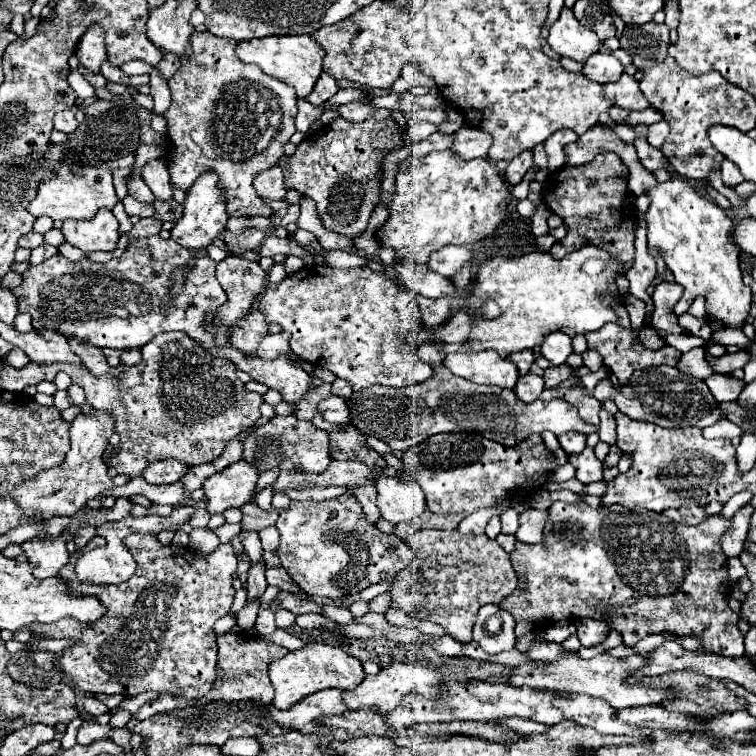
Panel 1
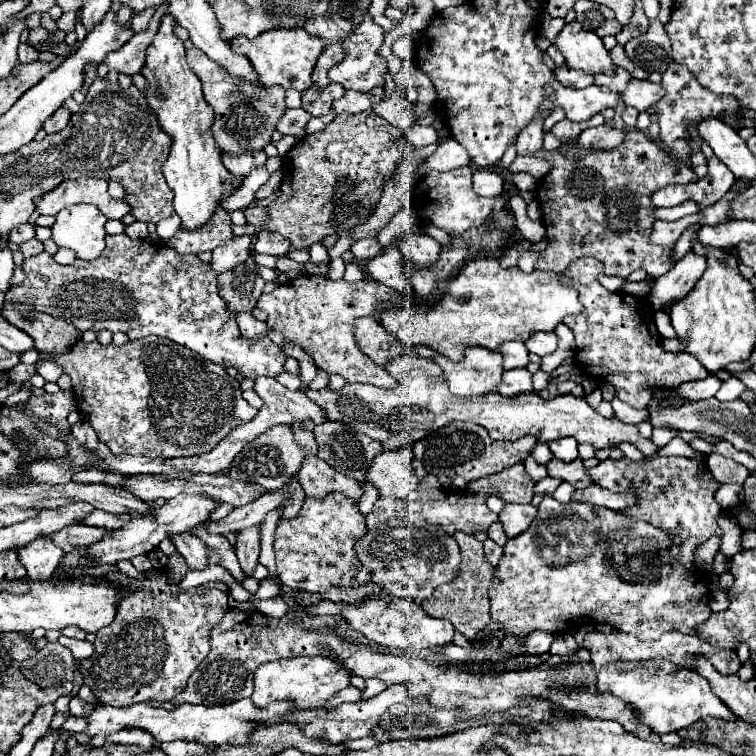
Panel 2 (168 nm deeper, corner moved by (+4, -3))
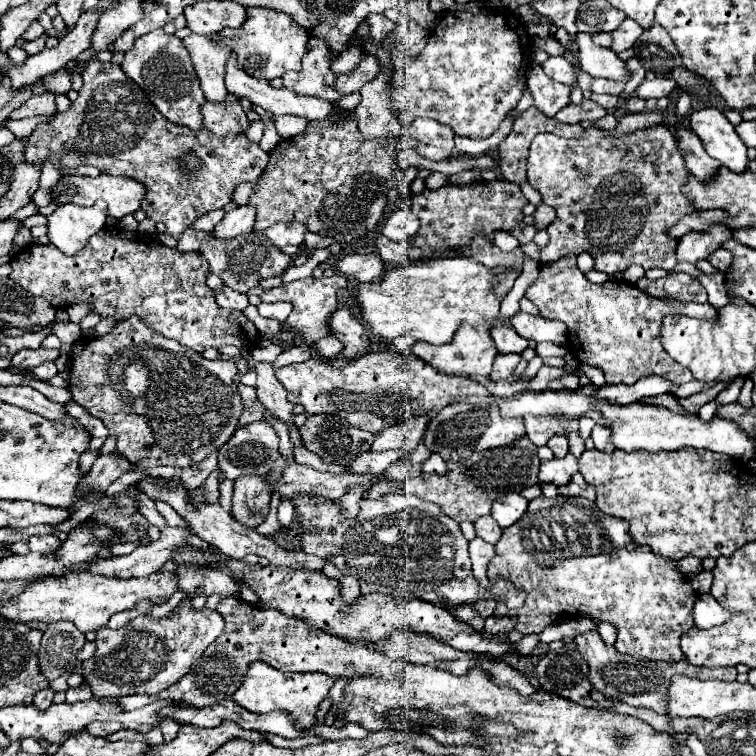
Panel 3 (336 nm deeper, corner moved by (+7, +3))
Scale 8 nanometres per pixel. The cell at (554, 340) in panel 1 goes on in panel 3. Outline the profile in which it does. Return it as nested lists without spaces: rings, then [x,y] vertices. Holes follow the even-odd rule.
[[[518,312],[514,314],[514,318],[510,320],[512,328],[526,340],[534,340],[534,342],[560,342],[564,344],[566,338],[566,328],[564,324],[560,324],[560,320],[548,320],[548,318],[540,318],[540,316],[532,316],[526,312]]]

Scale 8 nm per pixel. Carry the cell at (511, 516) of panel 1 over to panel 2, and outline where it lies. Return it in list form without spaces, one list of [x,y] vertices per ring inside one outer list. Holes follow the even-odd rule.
[[[495,522],[495,524],[487,530],[487,534],[489,534],[489,538],[491,538],[491,540],[495,540],[499,546],[505,546],[507,536],[505,536],[505,530],[503,530],[501,522]]]

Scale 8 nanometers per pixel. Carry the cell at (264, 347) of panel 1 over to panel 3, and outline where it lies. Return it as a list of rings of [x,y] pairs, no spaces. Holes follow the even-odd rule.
[[[222,286],[214,292],[214,298],[216,302],[222,306],[222,308],[236,308],[236,310],[242,310],[248,306],[248,296],[246,294],[240,294],[228,286]]]

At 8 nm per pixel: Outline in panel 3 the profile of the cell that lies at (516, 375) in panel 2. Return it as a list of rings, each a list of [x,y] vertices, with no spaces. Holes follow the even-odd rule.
[[[498,354],[494,360],[494,370],[490,374],[492,380],[506,380],[512,376],[512,370],[522,360],[520,354]]]

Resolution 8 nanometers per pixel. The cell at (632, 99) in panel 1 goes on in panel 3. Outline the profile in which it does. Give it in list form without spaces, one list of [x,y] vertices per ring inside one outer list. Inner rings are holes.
[[[670,78],[644,80],[636,88],[636,96],[644,98],[644,100],[648,100],[648,98],[662,98],[662,96],[668,96],[674,88],[676,88],[676,80],[670,80]]]

